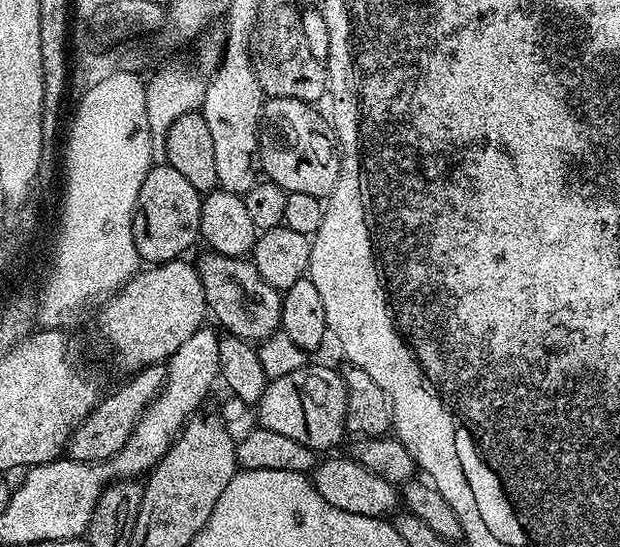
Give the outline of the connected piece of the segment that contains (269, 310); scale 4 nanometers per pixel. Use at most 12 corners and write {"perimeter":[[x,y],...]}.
{"perimeter":[[254,259],[197,260],[208,313],[252,342],[280,331],[283,297]]}

